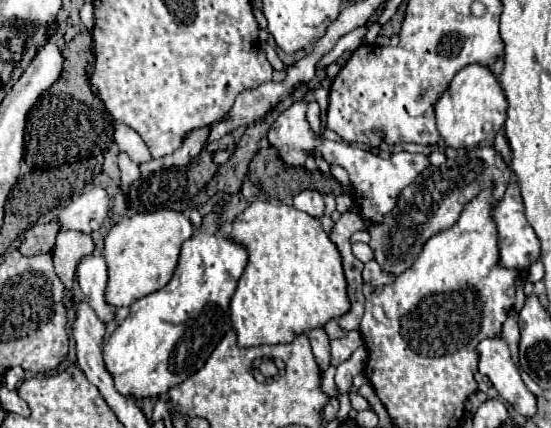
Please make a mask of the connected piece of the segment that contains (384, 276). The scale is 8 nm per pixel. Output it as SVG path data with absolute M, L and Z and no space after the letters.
M369 261L363 269L363 279L365 283L371 283L373 287L379 287L379 285L389 285L395 281L395 277L389 277L389 273L381 273L377 261Z

